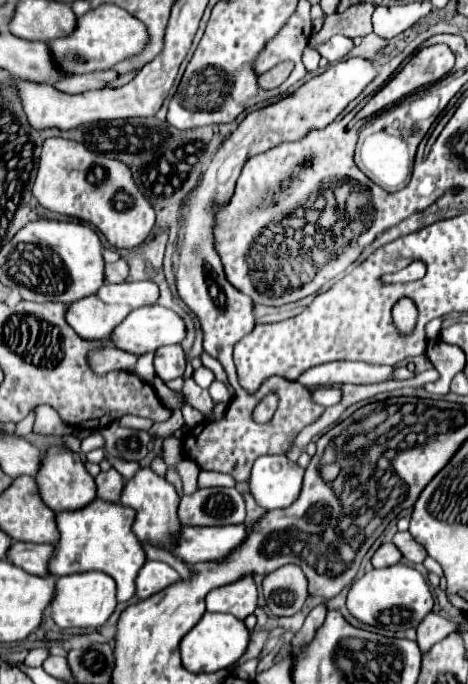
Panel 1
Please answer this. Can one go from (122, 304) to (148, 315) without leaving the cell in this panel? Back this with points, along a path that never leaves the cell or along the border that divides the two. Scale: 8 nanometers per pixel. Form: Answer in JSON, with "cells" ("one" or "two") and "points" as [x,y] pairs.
{"cells":"two","points":[[107,342],[111,331],[132,310],[157,303]]}

